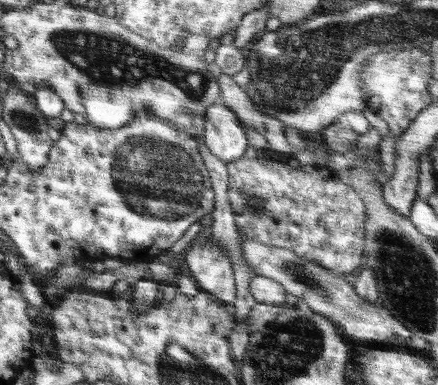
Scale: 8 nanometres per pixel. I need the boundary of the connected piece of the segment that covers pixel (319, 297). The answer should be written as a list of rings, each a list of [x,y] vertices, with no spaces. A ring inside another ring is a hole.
[[[240,238],[239,240],[241,240],[243,258],[258,275],[277,281],[285,292],[307,304],[314,313],[335,322],[343,334],[375,345],[391,342],[403,346],[411,340],[411,331],[405,324],[391,316],[387,309],[378,304],[368,303],[357,296],[351,279],[332,275],[329,271],[299,257],[289,249],[265,245],[251,239]]]

